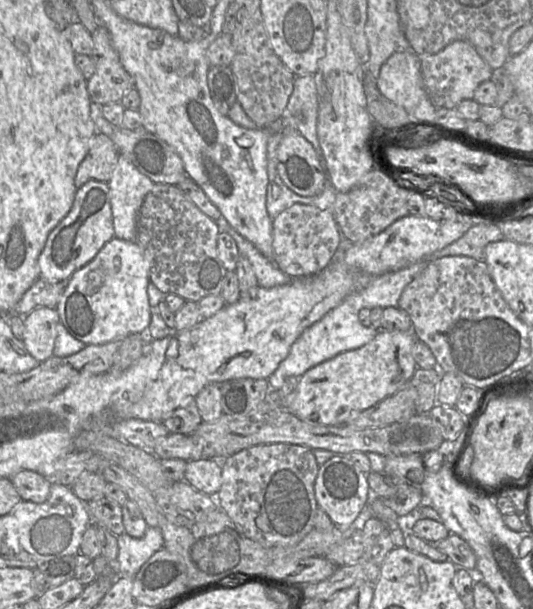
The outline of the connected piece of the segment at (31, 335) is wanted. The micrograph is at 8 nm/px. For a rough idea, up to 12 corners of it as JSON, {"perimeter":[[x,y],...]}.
{"perimeter":[[56,308],[24,318],[23,343],[40,363],[53,355]]}

